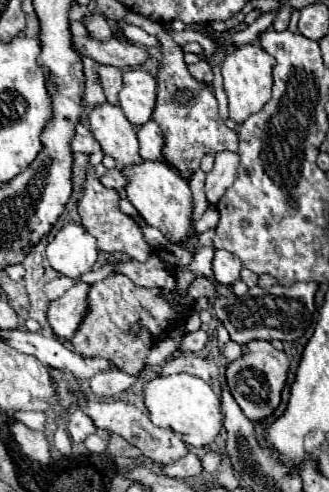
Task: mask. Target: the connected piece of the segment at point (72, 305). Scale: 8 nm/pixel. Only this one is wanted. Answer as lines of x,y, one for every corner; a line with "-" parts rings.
77,282
47,308
47,322
59,340
71,340
87,314
89,284

